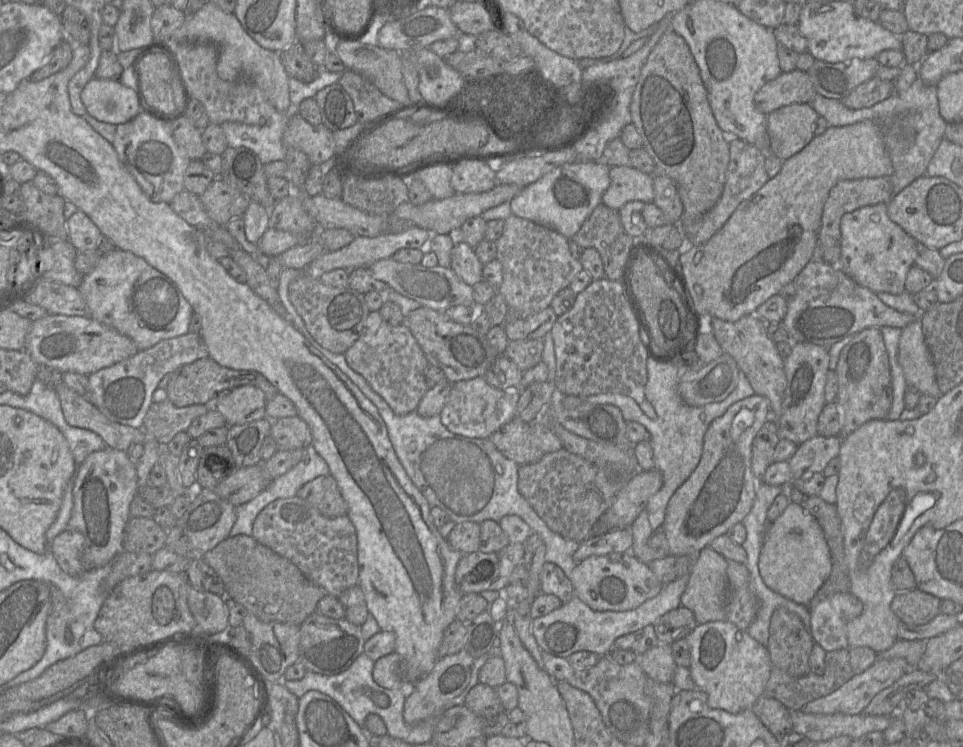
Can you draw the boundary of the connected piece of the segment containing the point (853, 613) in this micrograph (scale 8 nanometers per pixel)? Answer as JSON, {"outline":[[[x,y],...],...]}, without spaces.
{"outline":[[[837,593],[809,607],[810,633],[814,642],[825,652],[850,649],[847,624],[859,617],[862,611],[862,602],[851,593]]]}

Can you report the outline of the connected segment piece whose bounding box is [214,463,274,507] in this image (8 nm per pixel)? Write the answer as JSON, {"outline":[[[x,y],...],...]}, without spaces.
{"outline":[[[262,463],[237,468],[236,471],[218,484],[214,491],[235,507],[242,505],[262,492],[274,479],[269,479]]]}

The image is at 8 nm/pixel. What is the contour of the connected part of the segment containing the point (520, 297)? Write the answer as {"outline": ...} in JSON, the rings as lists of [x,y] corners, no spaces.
{"outline":[[[510,215],[504,220],[501,236],[496,241],[496,259],[502,265],[503,280],[498,293],[520,318],[537,313],[550,306],[553,297],[569,287],[583,269],[569,249],[569,239],[550,227],[525,218]]]}

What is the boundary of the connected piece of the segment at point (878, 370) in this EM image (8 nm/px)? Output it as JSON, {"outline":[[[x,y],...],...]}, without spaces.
{"outline":[[[866,328],[842,349],[835,370],[838,381],[836,403],[842,412],[840,438],[870,420],[886,420],[893,401],[892,377],[887,349],[880,328]]]}

